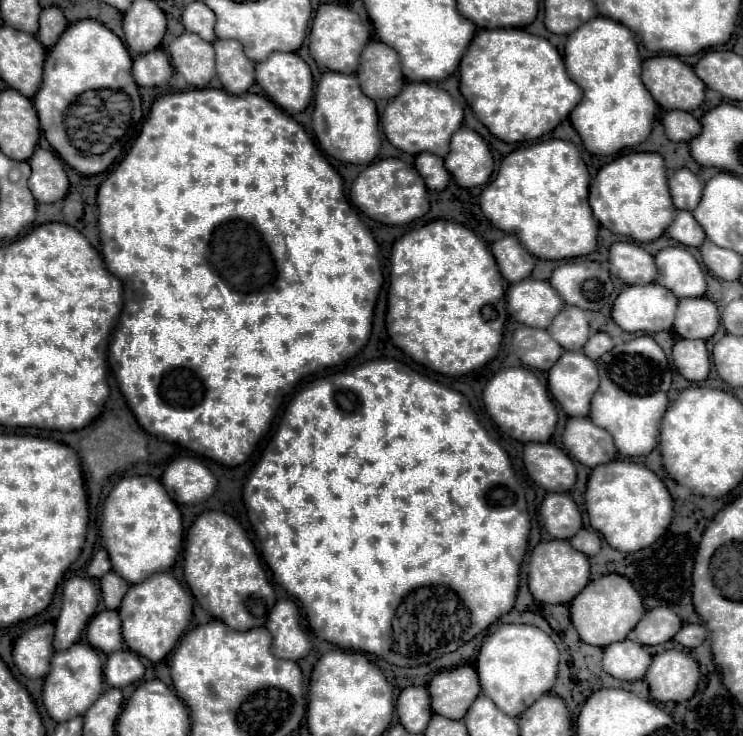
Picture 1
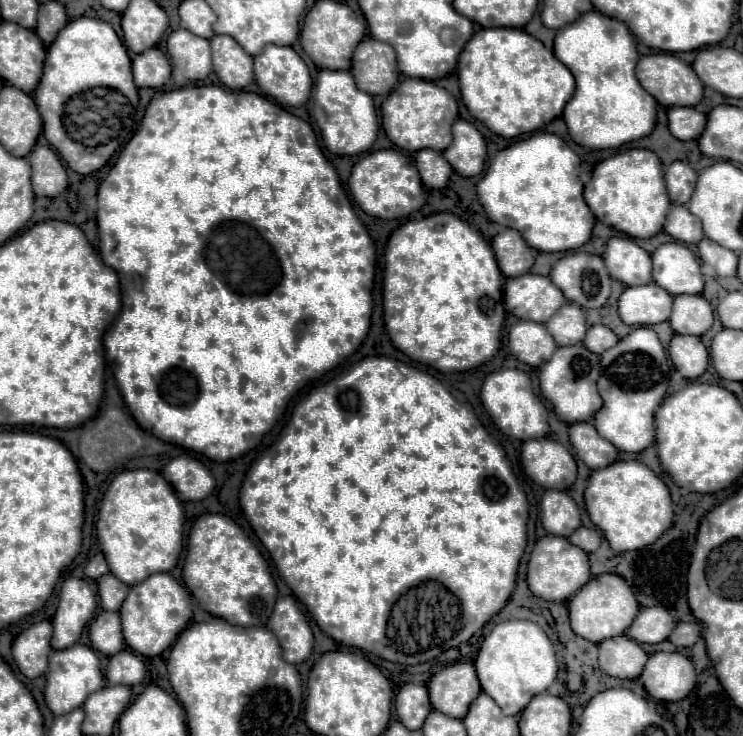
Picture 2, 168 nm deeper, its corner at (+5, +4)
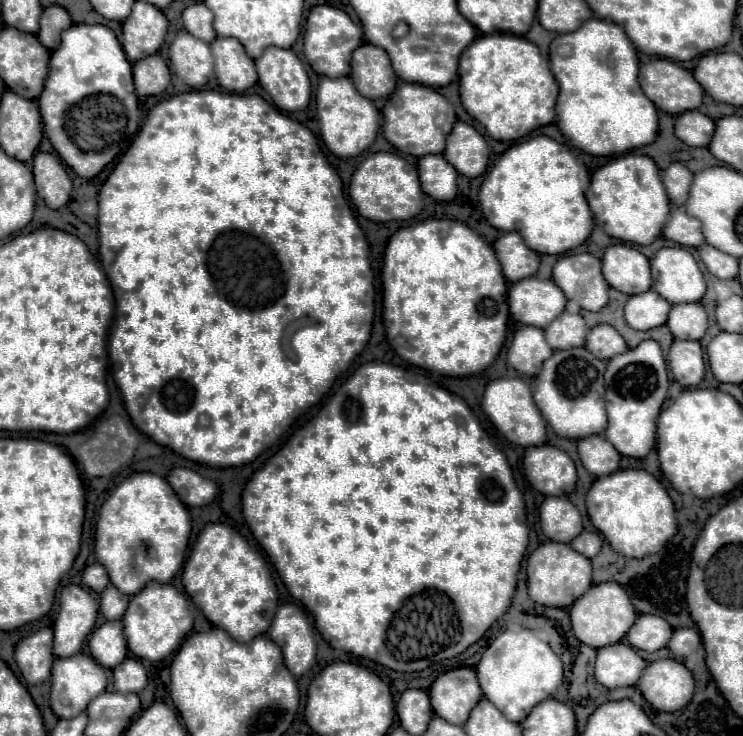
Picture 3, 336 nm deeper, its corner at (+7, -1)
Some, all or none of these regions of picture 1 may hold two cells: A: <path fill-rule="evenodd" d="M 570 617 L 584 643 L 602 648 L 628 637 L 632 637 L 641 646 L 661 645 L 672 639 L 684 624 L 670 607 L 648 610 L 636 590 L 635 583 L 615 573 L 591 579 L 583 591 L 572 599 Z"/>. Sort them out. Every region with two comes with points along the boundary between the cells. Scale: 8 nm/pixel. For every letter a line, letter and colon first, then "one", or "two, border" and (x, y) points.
A: two, border (647, 609), (631, 629), (631, 636)

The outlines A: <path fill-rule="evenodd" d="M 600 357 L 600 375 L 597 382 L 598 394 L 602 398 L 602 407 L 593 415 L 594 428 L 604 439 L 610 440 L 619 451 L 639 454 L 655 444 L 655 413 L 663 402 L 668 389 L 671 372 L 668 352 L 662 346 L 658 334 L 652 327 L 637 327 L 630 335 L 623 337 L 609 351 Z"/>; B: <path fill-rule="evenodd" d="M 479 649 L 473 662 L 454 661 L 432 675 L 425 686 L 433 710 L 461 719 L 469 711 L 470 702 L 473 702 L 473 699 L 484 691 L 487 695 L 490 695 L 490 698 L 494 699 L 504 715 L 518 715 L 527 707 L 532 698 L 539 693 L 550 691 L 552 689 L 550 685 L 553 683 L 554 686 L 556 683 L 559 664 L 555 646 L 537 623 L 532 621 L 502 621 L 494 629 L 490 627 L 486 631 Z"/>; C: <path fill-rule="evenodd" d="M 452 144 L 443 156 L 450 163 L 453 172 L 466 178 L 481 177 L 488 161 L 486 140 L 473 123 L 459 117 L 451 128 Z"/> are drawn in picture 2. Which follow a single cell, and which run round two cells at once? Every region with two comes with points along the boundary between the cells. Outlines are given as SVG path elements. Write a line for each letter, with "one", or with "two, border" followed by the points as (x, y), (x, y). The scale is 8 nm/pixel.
A: one
B: two, border (473, 662), (476, 677), (480, 692)
C: one

